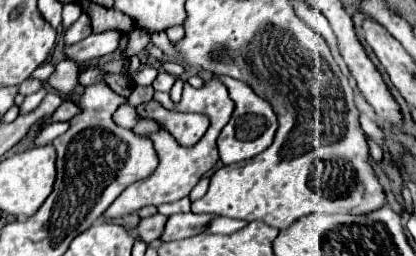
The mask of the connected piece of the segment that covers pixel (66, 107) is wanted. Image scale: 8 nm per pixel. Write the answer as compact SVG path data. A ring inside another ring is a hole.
M65 101L49 119L45 119L43 121L43 125L49 125L49 123L53 123L53 121L69 121L73 115L77 115L79 113L79 107L73 103L73 101Z

